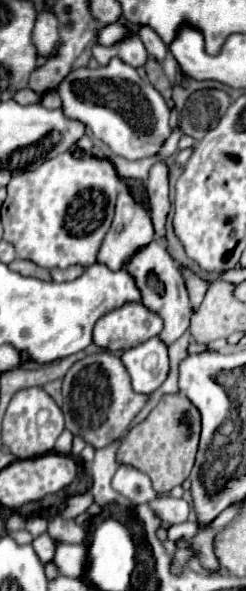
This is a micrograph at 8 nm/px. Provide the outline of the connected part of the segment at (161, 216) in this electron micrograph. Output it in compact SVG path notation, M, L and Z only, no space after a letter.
M156 162L150 170L148 182L148 198L150 198L150 216L156 230L156 238L164 238L164 220L170 210L168 200L168 166L164 162Z

